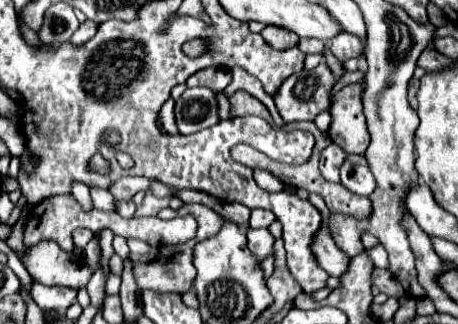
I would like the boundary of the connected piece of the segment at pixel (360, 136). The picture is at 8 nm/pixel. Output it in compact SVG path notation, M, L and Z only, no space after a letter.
M352 83L342 87L332 97L332 123L328 129L330 139L340 145L346 153L364 153L370 143L366 129L366 117L362 113L362 85Z

